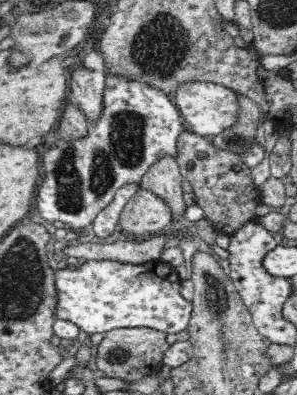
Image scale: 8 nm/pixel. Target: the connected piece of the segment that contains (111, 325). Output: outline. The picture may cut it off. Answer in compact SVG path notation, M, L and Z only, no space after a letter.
M160 259L143 264L118 260L87 260L79 266L53 270L57 304L55 320L71 321L87 334L99 334L117 328L153 328L175 334L186 330L192 303L183 299L179 290L182 280L171 266Z

